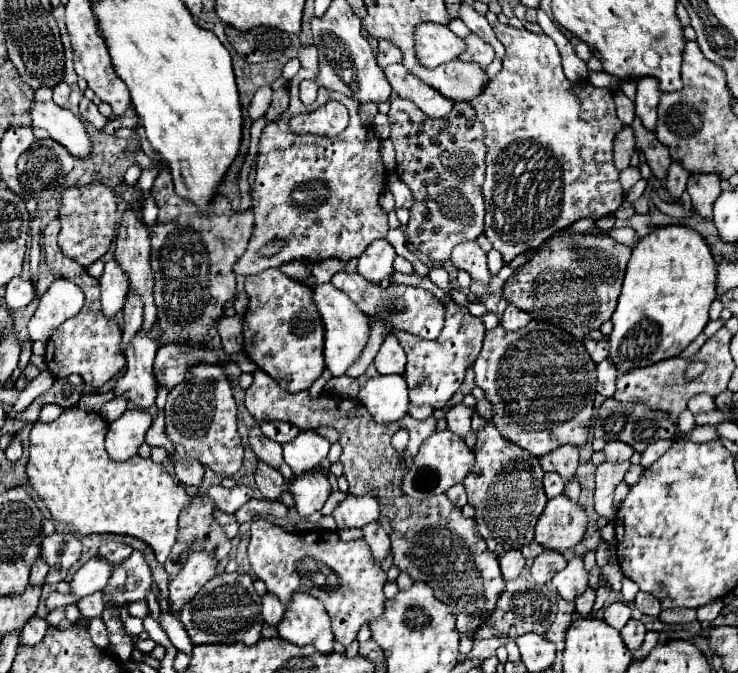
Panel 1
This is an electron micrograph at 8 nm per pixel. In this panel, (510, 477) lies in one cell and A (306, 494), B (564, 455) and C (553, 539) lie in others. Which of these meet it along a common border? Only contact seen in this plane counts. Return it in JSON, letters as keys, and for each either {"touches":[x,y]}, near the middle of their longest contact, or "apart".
{"A":"apart","B":{"touches":[541,465]},"C":{"touches":[538,518]}}

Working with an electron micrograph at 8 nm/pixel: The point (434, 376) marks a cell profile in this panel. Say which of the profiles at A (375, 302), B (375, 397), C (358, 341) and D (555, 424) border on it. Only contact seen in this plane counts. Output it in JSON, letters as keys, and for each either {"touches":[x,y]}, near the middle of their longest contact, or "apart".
{"A":{"touches":[436,299]},"B":{"touches":[407,388]},"C":"apart","D":{"touches":[480,350]}}

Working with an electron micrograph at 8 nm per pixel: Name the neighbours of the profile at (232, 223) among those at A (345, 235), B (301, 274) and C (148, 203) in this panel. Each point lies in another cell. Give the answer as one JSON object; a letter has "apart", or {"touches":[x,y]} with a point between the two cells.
{"A":{"touches":[247,243]},"B":"apart","C":{"touches":[156,207]}}

